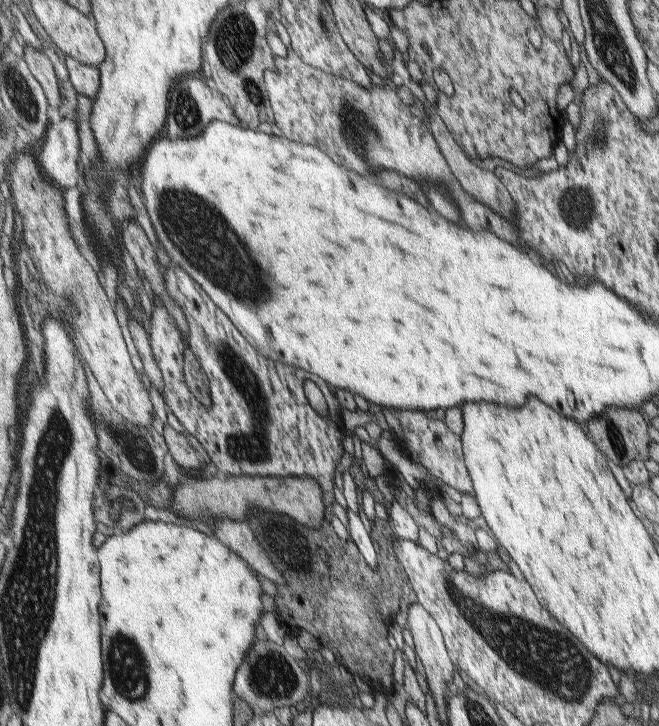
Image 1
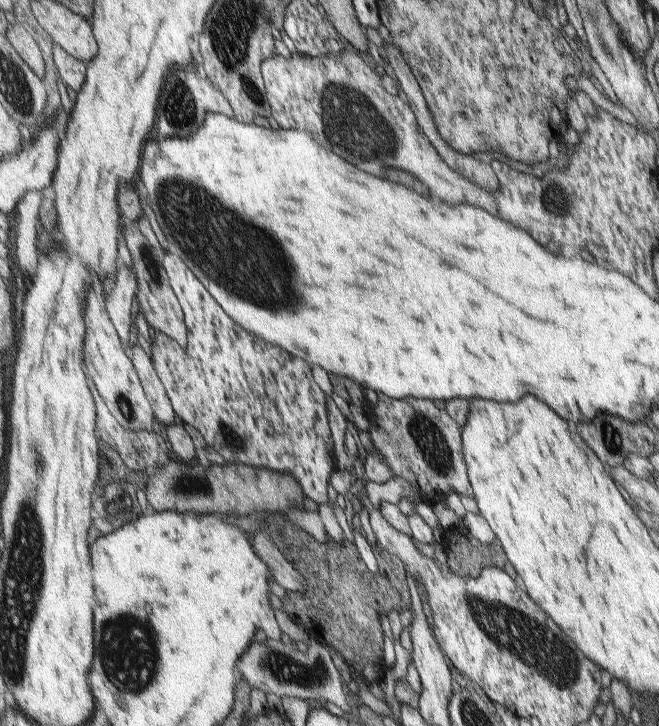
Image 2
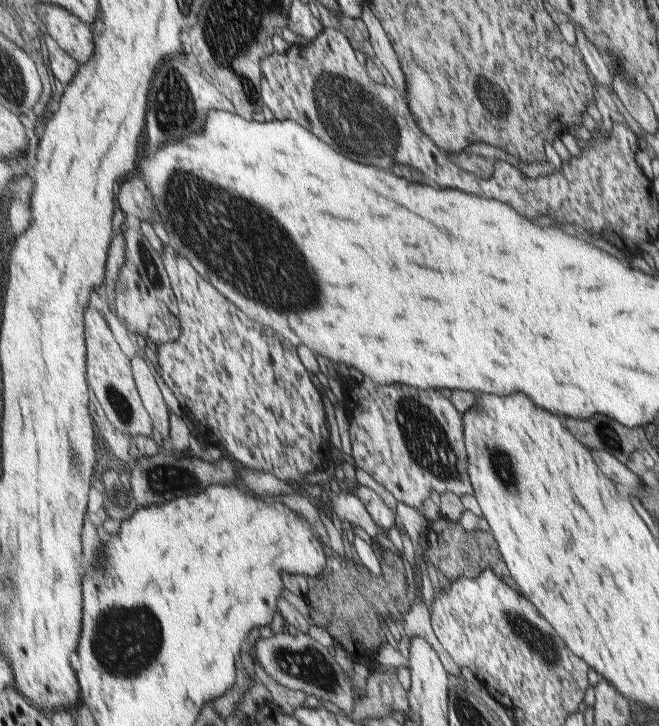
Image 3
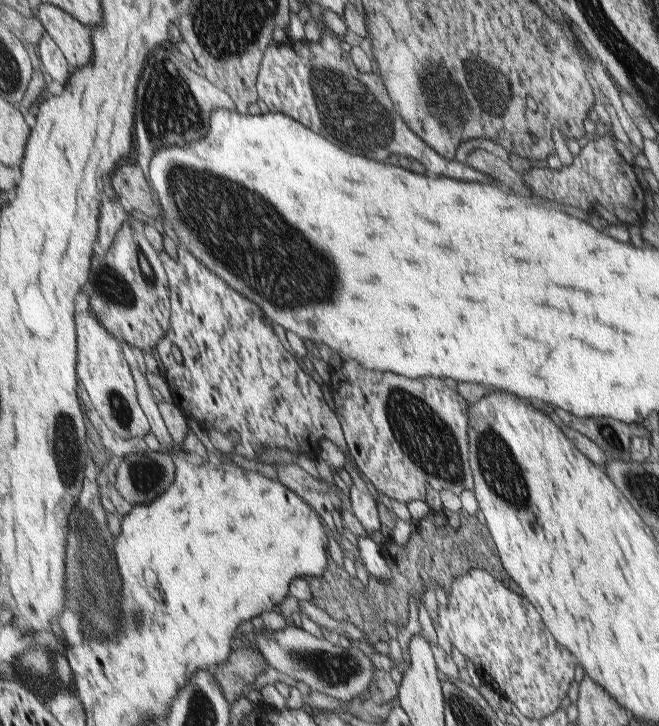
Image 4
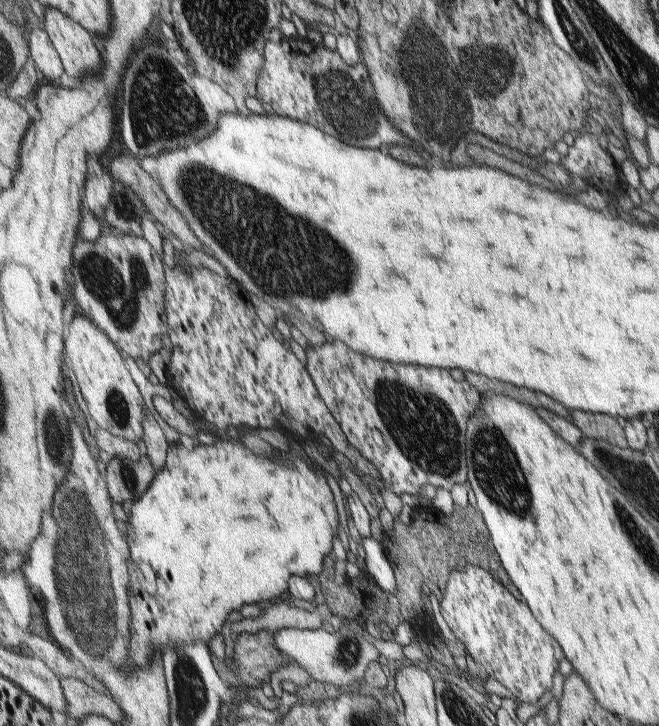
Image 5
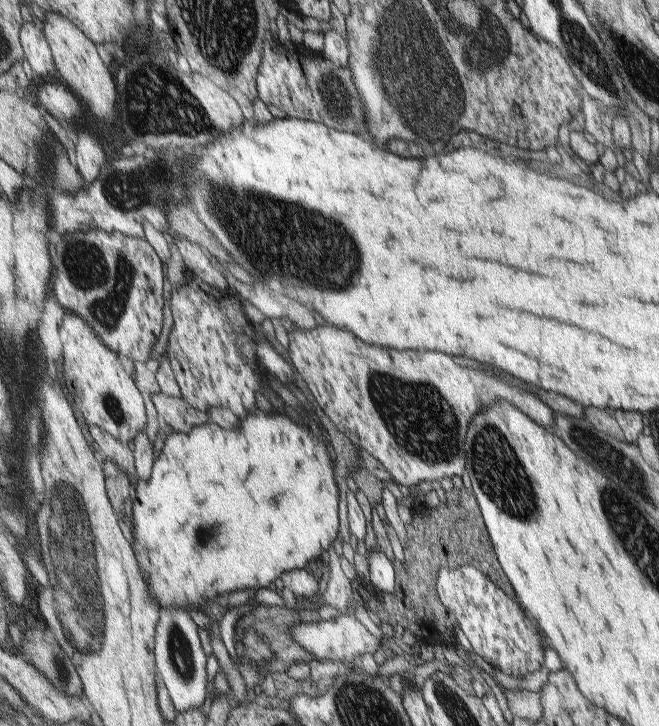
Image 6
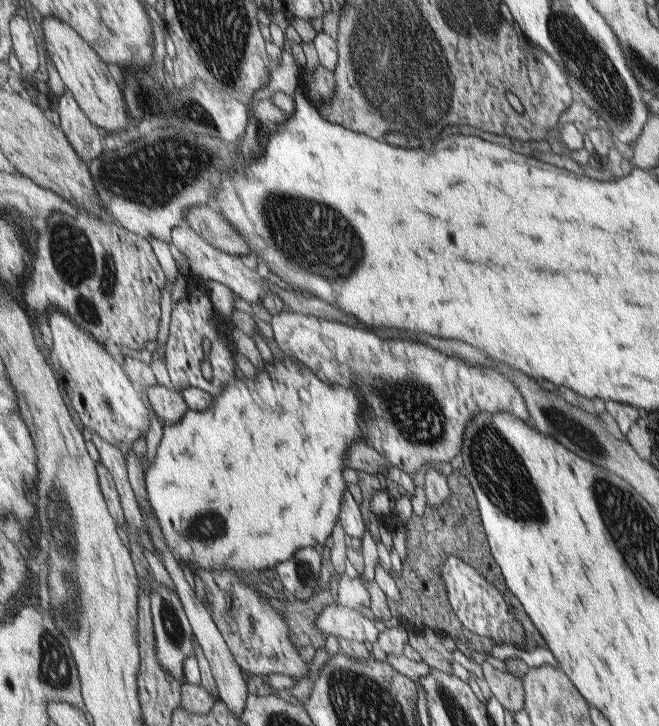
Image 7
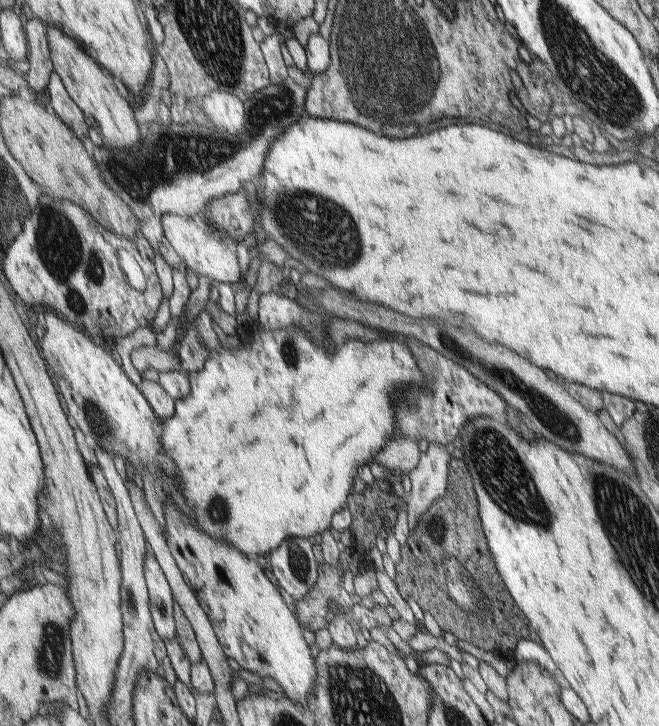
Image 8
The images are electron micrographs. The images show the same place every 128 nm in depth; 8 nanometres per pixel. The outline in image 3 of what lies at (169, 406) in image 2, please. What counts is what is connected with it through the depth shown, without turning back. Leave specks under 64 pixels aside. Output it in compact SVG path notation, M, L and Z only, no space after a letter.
M139 354L134 359L135 376L137 377L137 385L145 401L146 408L149 409L153 416L155 427L166 440L173 440L172 436L172 411L168 408L166 400L162 395L162 390L156 382L156 376L148 364L148 360L144 359L144 355Z

